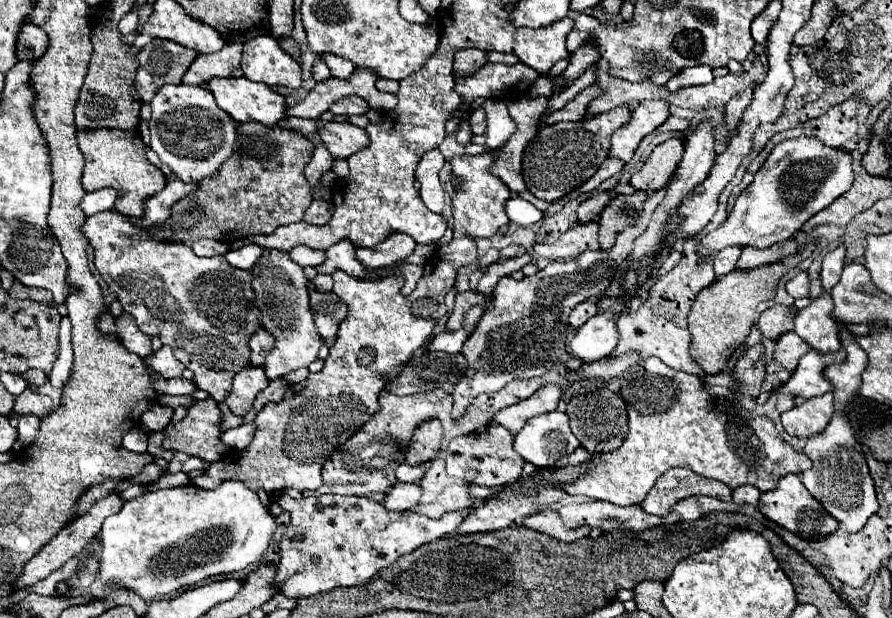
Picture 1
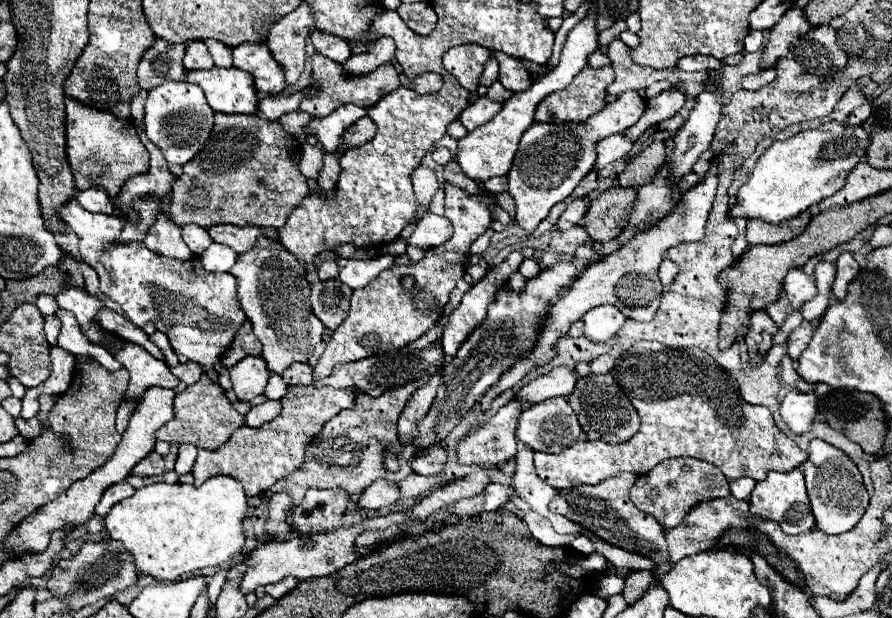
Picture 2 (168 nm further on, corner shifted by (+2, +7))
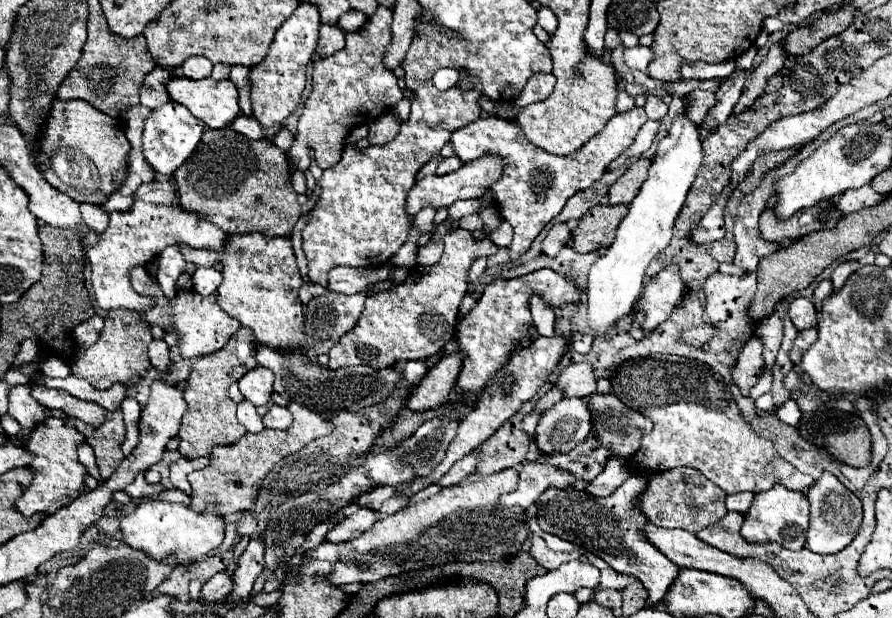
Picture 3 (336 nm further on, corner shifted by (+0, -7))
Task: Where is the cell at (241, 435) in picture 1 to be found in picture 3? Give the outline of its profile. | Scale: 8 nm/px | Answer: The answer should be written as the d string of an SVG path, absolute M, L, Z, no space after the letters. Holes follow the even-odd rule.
M272 406L266 416L264 416L264 426L266 428L276 428L276 430L286 430L292 424L292 414L282 408L282 406Z

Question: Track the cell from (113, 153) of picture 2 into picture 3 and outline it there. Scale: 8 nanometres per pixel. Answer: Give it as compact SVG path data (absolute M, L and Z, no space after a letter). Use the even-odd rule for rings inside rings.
M56 100L52 104L38 158L44 166L44 178L56 190L68 194L76 202L100 206L126 180L128 154L130 142L124 128L114 118L102 114L94 106L88 106L88 102Z

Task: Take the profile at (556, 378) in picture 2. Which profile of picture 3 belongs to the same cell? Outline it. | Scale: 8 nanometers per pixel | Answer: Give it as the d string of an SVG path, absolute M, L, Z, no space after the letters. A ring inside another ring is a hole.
M570 364L556 380L556 386L562 390L564 398L584 398L586 394L594 394L596 376L592 364Z

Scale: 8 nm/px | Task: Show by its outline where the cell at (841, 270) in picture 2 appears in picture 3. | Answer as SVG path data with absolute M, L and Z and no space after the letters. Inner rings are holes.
M848 260L848 262L840 262L840 264L834 268L834 272L832 272L832 284L834 284L834 290L836 290L836 292L844 286L844 282L848 280L848 276L850 276L858 266L860 266L858 262Z

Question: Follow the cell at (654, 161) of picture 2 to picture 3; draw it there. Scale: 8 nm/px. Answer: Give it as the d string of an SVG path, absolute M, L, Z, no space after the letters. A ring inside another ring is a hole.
M638 158L612 186L610 186L610 204L630 204L632 198L638 194L640 186L648 178L650 170L650 160L648 158Z

